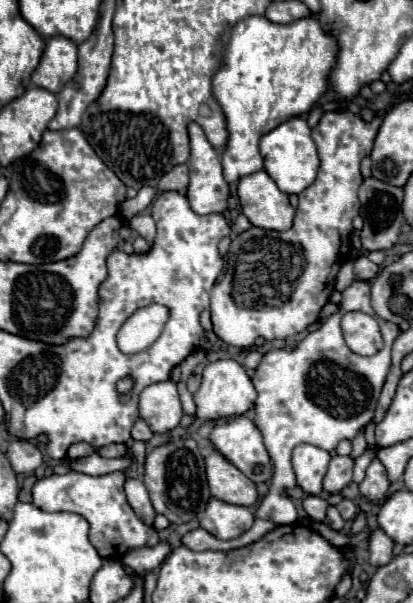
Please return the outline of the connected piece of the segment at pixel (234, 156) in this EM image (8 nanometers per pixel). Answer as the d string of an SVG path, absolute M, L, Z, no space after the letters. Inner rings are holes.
M248 16L234 26L232 40L222 54L222 66L212 78L212 92L220 108L224 110L228 128L228 142L222 150L222 168L226 182L238 182L242 176L254 174L264 168L264 160L258 154L260 136L274 130L278 124L282 124L282 120L310 112L310 108L328 88L328 74L334 68L336 54L336 40L322 30L314 16L302 18L288 26L270 22L266 20L266 16Z

